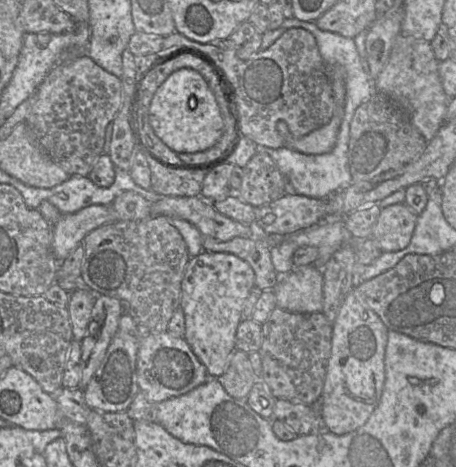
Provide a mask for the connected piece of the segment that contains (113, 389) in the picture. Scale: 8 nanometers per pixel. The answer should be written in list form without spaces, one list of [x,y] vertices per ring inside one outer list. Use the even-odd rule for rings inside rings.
[[[122,315],[118,330],[106,354],[88,385],[83,389],[86,404],[95,411],[125,412],[140,391],[137,382],[136,361],[142,332],[130,315]]]

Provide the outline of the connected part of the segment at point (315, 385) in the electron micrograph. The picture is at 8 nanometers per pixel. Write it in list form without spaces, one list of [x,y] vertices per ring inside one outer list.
[[[276,307],[262,324],[261,380],[276,399],[319,403],[331,355],[332,325],[322,312],[292,313]]]

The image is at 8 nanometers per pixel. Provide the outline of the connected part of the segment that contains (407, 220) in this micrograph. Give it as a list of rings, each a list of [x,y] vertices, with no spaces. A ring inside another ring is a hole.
[[[405,203],[382,208],[370,237],[382,252],[403,250],[411,241],[418,215]]]

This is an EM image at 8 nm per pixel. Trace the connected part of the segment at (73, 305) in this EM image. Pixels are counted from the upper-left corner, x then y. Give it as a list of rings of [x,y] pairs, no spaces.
[[[79,287],[70,292],[67,309],[70,314],[73,339],[82,341],[89,333],[95,301],[93,290],[88,287]]]

